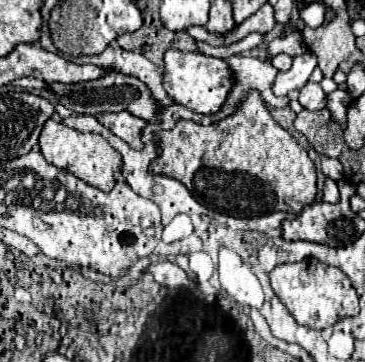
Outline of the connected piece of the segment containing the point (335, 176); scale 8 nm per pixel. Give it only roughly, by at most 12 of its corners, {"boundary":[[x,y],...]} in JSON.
{"boundary":[[321,157],[321,171],[333,181],[343,179],[339,159]]}

